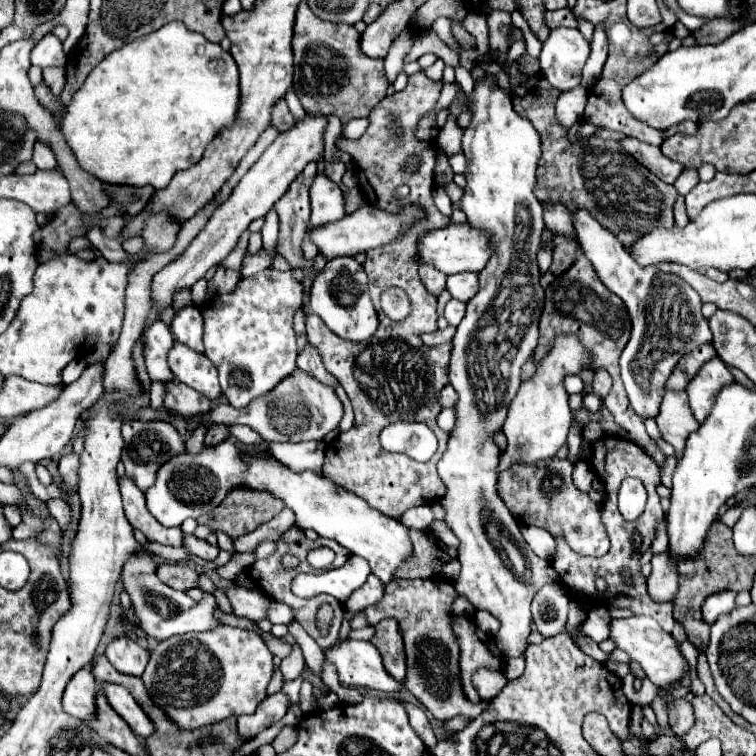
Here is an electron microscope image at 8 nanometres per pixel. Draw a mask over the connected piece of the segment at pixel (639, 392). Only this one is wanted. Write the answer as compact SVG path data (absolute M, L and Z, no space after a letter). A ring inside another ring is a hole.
M577 210L571 218L581 250L593 264L599 280L611 292L615 292L629 310L633 330L625 350L621 352L619 366L631 408L643 420L657 418L657 410L665 394L665 382L679 358L701 344L713 342L709 320L701 314L701 298L683 278L663 272L657 266L641 268L627 254L625 246L615 238L615 234L601 226L587 210Z

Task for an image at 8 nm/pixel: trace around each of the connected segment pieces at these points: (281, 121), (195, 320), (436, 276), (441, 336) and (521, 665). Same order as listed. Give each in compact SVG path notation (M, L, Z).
M281 98L275 106L273 106L273 112L271 112L271 126L277 128L277 132L285 132L289 126L293 126L293 114L289 112L287 108L287 102L285 98Z
M187 306L175 314L173 324L171 324L171 332L173 332L177 342L203 354L205 348L201 346L201 334L203 334L201 318L203 316L201 316L197 306Z
M419 266L419 276L421 276L421 280L425 282L427 290L429 290L431 294L435 294L435 296L439 296L441 290L445 288L447 276L441 274L441 272L439 272L437 268L433 268L433 266Z
M447 326L445 330L435 330L435 332L421 334L421 340L423 340L425 346L439 346L439 344L451 342L453 334L455 334L455 326Z
M509 658L505 664L505 678L515 680L521 678L521 672L525 672L525 658Z

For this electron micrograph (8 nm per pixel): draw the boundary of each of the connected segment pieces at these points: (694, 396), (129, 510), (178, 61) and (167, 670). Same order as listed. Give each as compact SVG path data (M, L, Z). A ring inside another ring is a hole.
M721 358L709 360L695 374L695 378L687 386L687 394L689 394L689 404L697 422L703 422L703 418L707 418L717 392L731 382L733 382L733 376Z
M127 476L119 482L119 486L121 486L127 520L135 530L143 532L149 542L159 542L167 546L183 546L181 528L165 528L157 524L145 506L145 494Z
M171 22L171 24L165 24L161 30L155 30L153 34L141 36L141 38L125 44L123 48L111 52L97 68L93 68L91 74L87 76L85 84L75 92L73 100L65 106L61 130L63 130L63 138L65 138L67 146L73 148L73 154L75 154L79 166L89 174L95 174L101 182L117 182L117 186L123 186L123 184L147 186L149 184L155 190L163 190L171 182L175 172L187 170L201 160L205 146L213 140L213 136L221 128L233 124L235 114L237 114L237 102L239 102L239 72L237 72L237 64L235 64L233 56L229 52L223 52L219 44L205 40L205 36L187 30L187 26L183 26L181 22Z
M219 626L209 632L173 636L159 642L141 678L153 702L157 702L179 728L195 730L229 716L253 714L267 698L271 676L273 656L255 632Z

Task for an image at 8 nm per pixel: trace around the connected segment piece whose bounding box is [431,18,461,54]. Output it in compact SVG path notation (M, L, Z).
M437 18L435 22L433 22L433 32L453 50L453 52L457 52L457 54L461 54L461 50L457 50L457 44L453 42L453 34L451 34L451 20L447 20L447 18Z

